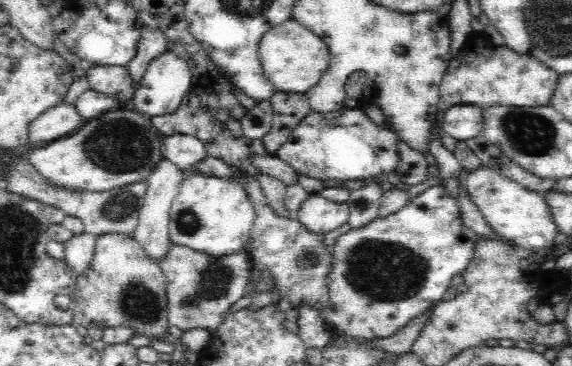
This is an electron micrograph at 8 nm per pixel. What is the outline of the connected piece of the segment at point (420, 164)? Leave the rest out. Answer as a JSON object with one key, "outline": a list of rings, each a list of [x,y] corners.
{"outline":[[[396,141],[398,150],[398,163],[394,167],[394,173],[402,184],[417,185],[424,182],[428,173],[428,162],[423,153],[413,150],[407,143]]]}

